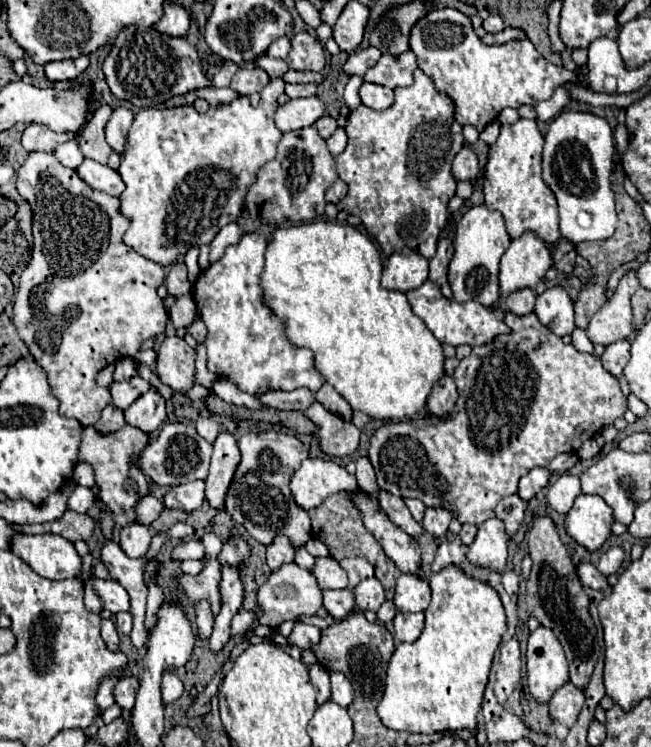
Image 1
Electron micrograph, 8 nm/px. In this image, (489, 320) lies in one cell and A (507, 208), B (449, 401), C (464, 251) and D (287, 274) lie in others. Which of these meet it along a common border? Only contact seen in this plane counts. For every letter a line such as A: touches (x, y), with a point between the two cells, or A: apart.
A: apart
B: apart
C: touches (476, 301)
D: touches (422, 320)

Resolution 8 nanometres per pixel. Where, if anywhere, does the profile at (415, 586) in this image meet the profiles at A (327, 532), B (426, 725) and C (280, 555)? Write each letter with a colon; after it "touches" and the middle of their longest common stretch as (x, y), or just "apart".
A: touches (395, 585)
B: touches (431, 595)
C: apart

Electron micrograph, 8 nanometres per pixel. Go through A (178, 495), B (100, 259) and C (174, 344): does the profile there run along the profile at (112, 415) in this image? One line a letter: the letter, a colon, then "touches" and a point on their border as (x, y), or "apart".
A: apart
B: touches (100, 414)
C: apart

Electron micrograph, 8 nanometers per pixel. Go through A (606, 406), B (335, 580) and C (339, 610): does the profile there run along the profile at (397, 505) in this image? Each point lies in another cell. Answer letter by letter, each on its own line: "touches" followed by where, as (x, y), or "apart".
A: touches (392, 494)
B: apart
C: apart

